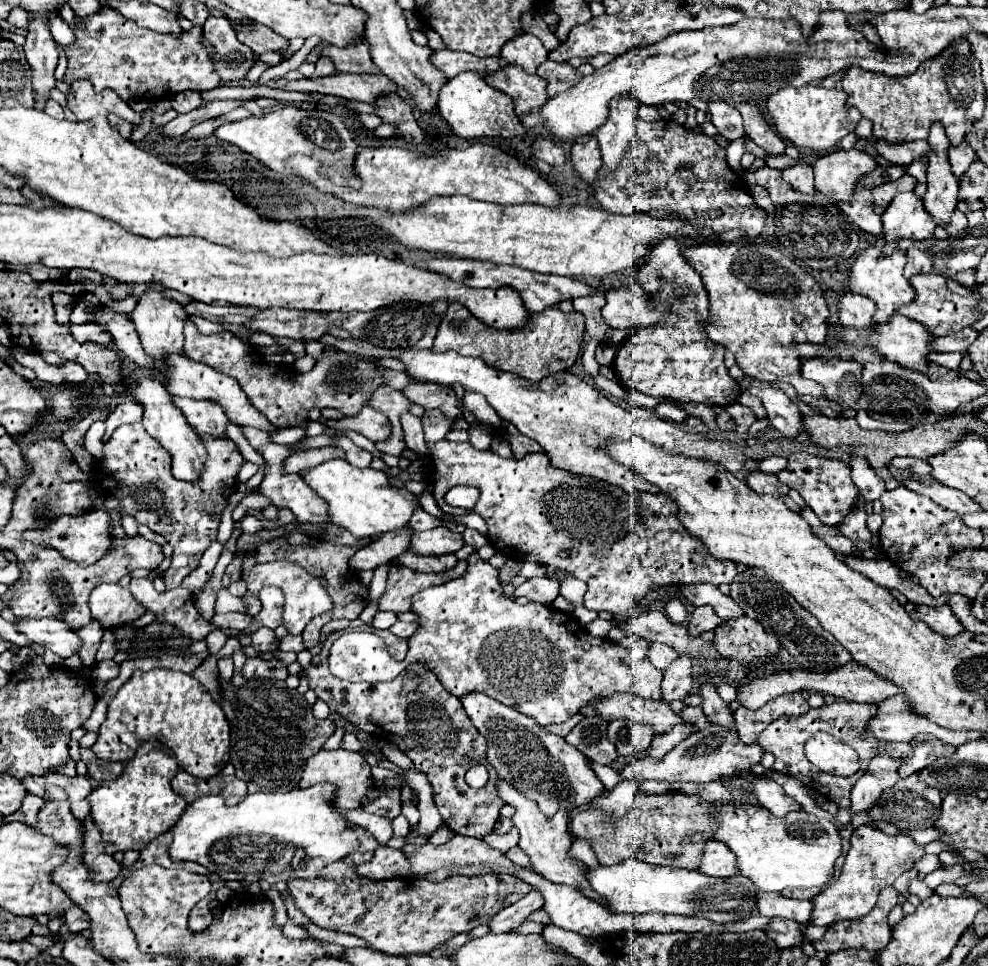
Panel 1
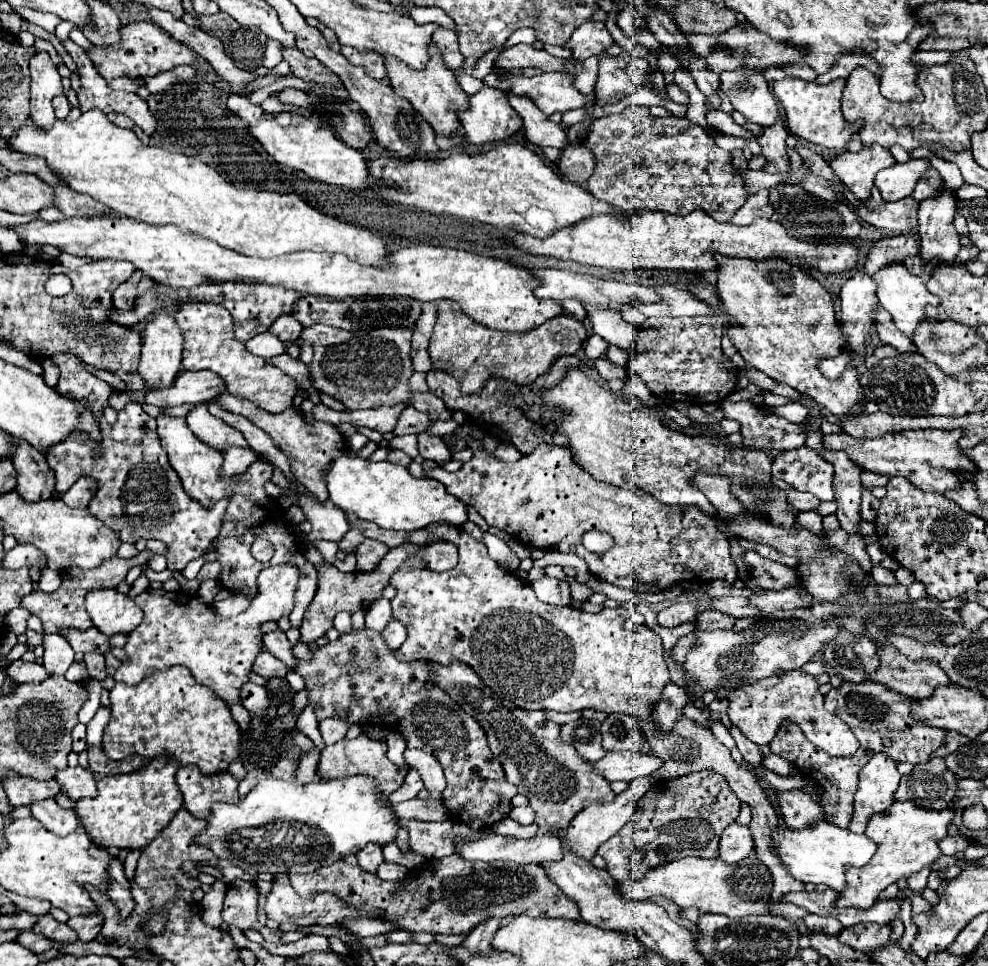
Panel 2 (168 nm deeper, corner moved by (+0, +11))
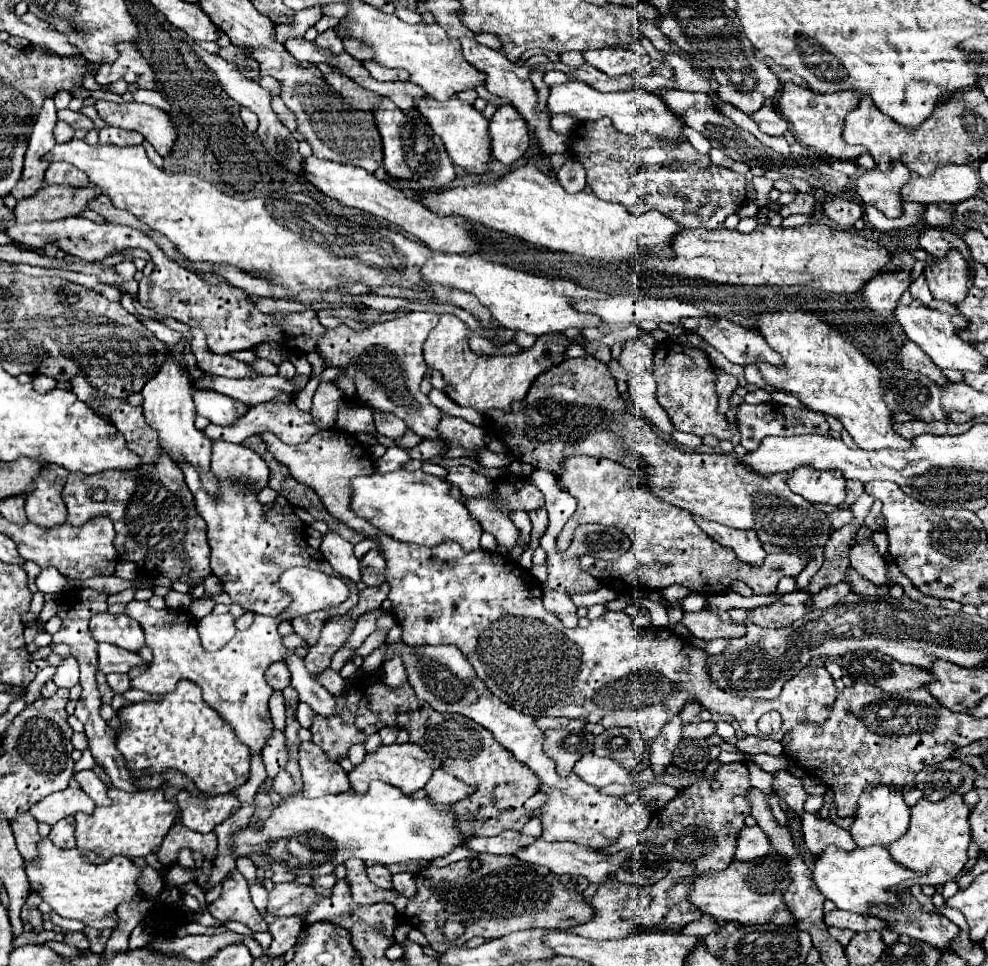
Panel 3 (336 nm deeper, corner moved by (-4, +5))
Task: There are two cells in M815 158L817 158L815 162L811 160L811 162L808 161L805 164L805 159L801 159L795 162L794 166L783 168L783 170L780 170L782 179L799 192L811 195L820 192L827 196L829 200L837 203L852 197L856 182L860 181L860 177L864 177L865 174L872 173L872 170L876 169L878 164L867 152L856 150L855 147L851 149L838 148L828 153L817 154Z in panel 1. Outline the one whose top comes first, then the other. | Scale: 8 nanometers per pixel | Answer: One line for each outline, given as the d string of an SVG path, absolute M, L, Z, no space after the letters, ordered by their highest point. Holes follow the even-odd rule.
M838 148L824 154L817 154L815 162L811 160L814 171L814 187L833 200L841 202L852 197L856 182L867 173L876 169L878 162L856 148Z
M801 159L795 162L794 166L780 170L782 179L791 184L795 190L813 195L816 192L814 187L814 171L811 162L808 161L805 164L804 160Z

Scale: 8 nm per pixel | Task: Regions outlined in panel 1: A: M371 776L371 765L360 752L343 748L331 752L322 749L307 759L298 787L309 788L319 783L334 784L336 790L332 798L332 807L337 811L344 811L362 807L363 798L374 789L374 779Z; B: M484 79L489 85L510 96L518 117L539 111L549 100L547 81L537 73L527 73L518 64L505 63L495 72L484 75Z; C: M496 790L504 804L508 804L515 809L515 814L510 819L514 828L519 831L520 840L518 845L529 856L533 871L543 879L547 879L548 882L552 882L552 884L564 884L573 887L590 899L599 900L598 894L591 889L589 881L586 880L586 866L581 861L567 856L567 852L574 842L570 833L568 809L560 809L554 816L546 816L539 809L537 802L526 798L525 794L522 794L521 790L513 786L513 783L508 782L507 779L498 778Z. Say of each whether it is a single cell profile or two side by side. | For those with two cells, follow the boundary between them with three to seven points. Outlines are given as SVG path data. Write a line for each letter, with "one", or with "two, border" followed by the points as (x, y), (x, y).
A: one
B: one
C: one

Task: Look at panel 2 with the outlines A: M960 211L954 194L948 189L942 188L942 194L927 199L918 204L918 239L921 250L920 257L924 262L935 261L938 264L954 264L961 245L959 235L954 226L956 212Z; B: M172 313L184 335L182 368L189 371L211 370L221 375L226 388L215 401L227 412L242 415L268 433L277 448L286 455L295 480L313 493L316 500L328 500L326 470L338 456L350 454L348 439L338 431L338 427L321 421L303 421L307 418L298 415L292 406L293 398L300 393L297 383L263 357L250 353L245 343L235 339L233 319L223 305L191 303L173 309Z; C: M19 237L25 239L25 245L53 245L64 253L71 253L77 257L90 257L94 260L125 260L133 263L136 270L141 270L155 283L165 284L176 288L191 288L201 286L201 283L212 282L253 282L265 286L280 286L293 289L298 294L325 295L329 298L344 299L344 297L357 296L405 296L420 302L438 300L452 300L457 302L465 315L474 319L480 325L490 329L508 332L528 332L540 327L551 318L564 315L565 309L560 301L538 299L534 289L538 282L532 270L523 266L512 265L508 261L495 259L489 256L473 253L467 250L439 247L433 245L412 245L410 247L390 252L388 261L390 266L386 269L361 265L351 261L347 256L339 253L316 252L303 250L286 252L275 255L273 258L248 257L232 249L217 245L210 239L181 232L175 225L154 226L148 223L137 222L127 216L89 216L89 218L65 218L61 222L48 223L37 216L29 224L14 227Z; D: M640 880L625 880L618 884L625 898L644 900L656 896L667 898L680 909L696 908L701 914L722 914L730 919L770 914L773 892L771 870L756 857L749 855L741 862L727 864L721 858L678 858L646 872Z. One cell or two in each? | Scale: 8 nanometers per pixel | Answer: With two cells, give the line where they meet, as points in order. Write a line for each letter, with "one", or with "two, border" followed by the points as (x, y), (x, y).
A: one
B: two, border (225, 388), (233, 395), (246, 398), (268, 412), (278, 413), (291, 406)
C: one
D: one

